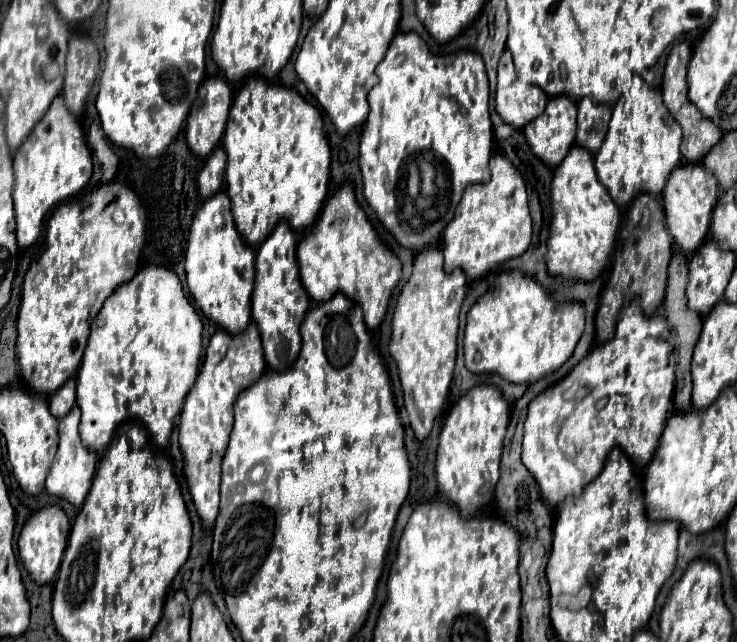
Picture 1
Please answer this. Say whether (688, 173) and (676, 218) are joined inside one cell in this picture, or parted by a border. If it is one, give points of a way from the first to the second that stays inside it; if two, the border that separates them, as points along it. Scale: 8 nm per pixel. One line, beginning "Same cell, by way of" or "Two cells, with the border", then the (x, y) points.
Same cell, by way of (682, 185), (682, 198)

